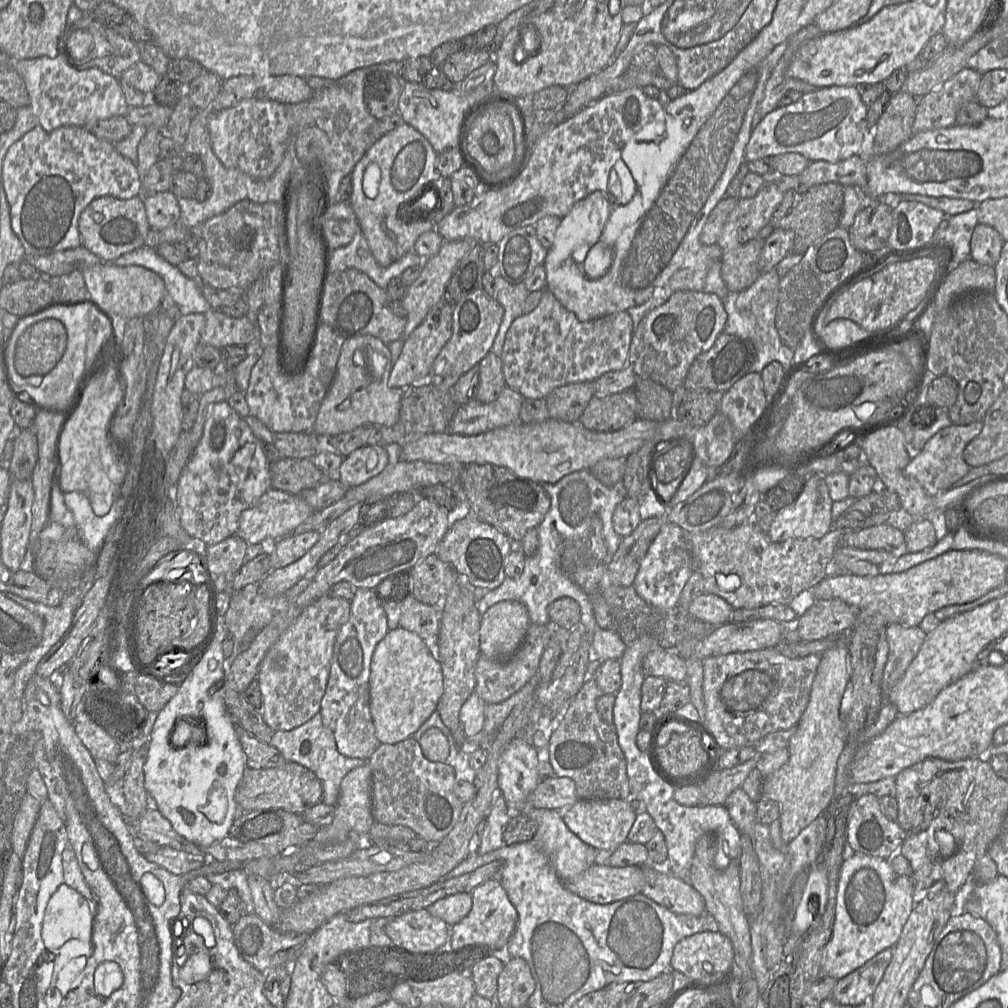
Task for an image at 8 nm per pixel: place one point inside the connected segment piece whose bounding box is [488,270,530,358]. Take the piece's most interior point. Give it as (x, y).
(511, 297)

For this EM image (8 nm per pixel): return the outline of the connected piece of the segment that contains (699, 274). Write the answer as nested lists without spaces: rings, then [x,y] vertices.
[[[704,245],[694,255],[691,265],[681,268],[642,305],[633,306],[626,311],[634,328],[653,309],[664,304],[677,291],[702,291],[710,265],[722,257],[722,250],[717,245]]]

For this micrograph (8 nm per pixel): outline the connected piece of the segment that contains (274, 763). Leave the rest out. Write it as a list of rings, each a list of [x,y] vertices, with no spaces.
[[[235,723],[236,735],[246,756],[246,767],[251,769],[268,769],[283,765],[286,761],[279,751],[250,735]]]

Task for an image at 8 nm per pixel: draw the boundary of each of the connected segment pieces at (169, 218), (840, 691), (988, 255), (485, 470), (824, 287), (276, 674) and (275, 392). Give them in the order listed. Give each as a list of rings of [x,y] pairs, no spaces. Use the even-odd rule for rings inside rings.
[[[170,190],[142,196],[150,229],[161,230],[179,222],[180,206]]]
[[[836,645],[820,657],[809,703],[789,740],[789,760],[763,782],[763,798],[773,800],[780,806],[778,820],[785,843],[825,814],[834,797],[837,762],[845,747],[845,728],[840,710],[851,675],[847,645]]]
[[[978,223],[970,241],[971,258],[978,263],[995,267],[1004,243],[1004,239],[995,228]]]
[[[492,464],[463,466],[460,483],[468,498],[471,513],[500,530],[514,544],[520,543],[529,529],[541,523],[551,505],[550,497],[540,484]]]
[[[838,226],[813,243],[801,261],[780,280],[776,327],[782,342],[794,350],[806,332],[813,336],[818,313],[852,277],[865,269],[867,265],[864,265],[862,252],[853,246],[845,228]]]
[[[328,595],[307,606],[264,656],[258,672],[261,714],[273,731],[292,730],[320,712],[330,673],[330,661],[340,627],[350,617],[350,601]]]
[[[322,323],[305,372],[293,377],[281,373],[274,343],[266,345],[251,370],[249,386],[245,392],[250,415],[258,418],[274,433],[312,432],[321,403],[334,379],[343,341],[344,338],[331,326]]]

